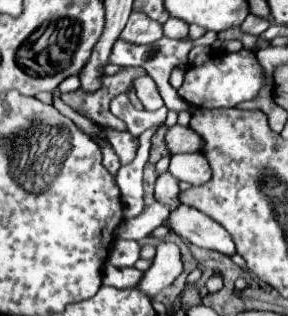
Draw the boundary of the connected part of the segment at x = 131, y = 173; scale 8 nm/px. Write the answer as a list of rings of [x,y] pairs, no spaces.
[[[151,126],[147,132],[143,132],[139,136],[139,150],[137,150],[137,158],[131,164],[125,164],[119,168],[117,172],[117,184],[121,188],[121,200],[123,200],[123,216],[125,220],[137,218],[143,212],[143,166],[149,158],[149,148],[151,148],[151,136],[160,128]]]

